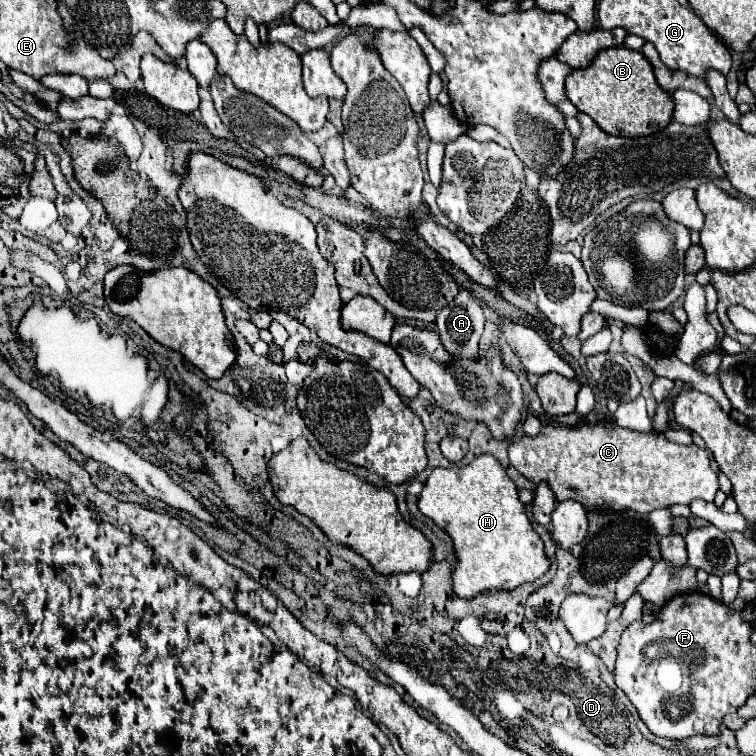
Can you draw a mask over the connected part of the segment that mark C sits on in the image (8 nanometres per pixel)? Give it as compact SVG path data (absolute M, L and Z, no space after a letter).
M616 423L584 425L578 429L546 425L542 427L542 433L538 437L524 435L520 439L514 439L514 443L510 443L508 447L508 455L510 465L524 477L532 479L534 483L548 481L558 501L576 499L586 509L632 509L638 513L648 513L672 503L688 505L692 499L714 501L714 495L718 491L718 479L716 473L710 469L710 455L706 449L700 449L696 445L670 443L666 437L662 437L662 433L638 433L618 427Z

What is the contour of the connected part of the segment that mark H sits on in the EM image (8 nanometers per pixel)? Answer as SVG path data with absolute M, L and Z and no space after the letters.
M480 455L466 467L434 469L420 493L418 509L454 539L458 563L452 573L452 579L454 579L454 593L458 597L470 599L488 589L516 589L518 585L536 581L550 567L544 543L540 541L538 533L532 529L532 523L528 521L526 509L518 497L514 481L506 475L504 467L492 455Z

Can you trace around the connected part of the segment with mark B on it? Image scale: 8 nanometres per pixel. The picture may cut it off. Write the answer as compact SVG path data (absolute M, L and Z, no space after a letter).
M628 47L600 51L586 69L574 69L566 79L566 95L610 135L646 137L672 121L672 95L658 85L650 61Z

